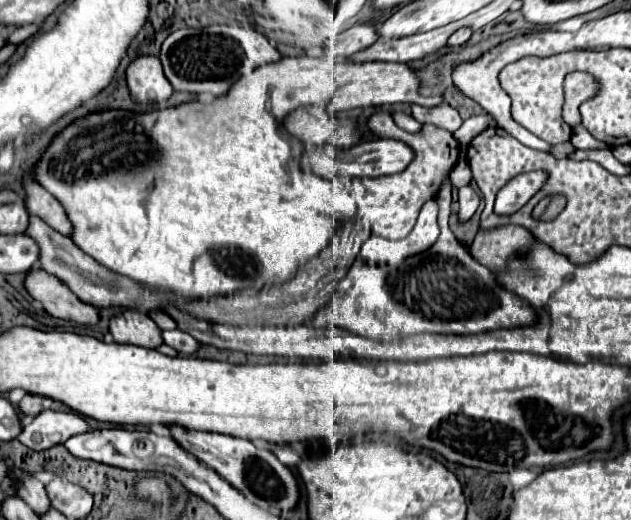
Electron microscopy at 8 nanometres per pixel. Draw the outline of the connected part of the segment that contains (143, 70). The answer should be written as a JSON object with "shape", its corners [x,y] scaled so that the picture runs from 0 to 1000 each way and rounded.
{"shape":[[[223,106],[201,129],[201,163],[217,198],[255,198],[274,179],[252,110]]]}

